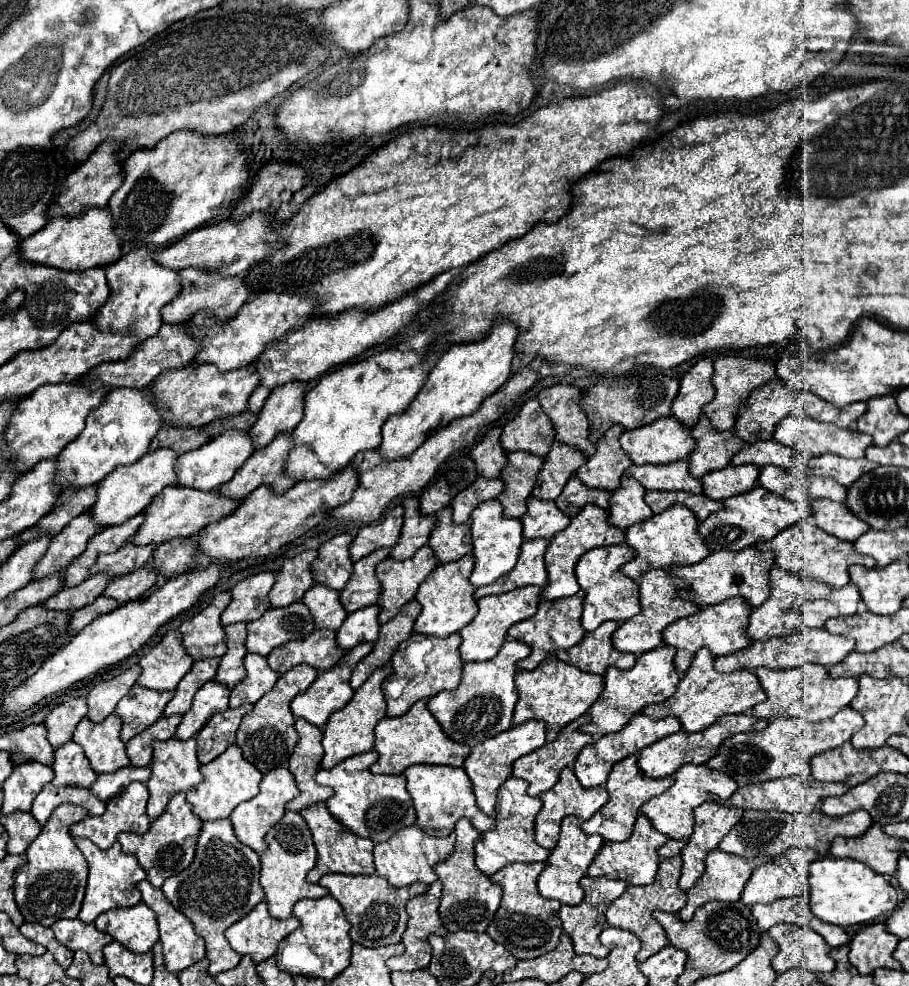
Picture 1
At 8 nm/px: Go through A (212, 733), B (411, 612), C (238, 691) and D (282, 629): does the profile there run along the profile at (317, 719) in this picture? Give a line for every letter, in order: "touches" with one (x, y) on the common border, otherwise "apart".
A: apart
B: touches (355, 665)
C: apart
D: apart

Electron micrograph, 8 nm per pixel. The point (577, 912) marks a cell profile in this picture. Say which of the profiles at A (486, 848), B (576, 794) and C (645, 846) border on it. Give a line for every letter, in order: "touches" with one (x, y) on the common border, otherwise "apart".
A: apart
B: apart
C: touches (608, 877)

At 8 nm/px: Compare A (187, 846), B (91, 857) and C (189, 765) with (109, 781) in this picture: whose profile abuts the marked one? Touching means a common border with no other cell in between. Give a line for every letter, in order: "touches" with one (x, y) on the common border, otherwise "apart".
A: apart
B: apart
C: touches (150, 774)

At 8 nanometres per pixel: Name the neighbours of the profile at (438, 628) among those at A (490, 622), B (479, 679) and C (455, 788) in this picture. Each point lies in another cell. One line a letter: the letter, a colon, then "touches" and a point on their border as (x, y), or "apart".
A: touches (473, 617)
B: apart
C: apart

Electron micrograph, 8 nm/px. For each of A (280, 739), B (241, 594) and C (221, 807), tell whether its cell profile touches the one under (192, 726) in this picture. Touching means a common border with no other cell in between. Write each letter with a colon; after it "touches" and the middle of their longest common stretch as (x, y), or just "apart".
A: apart
B: apart
C: apart

